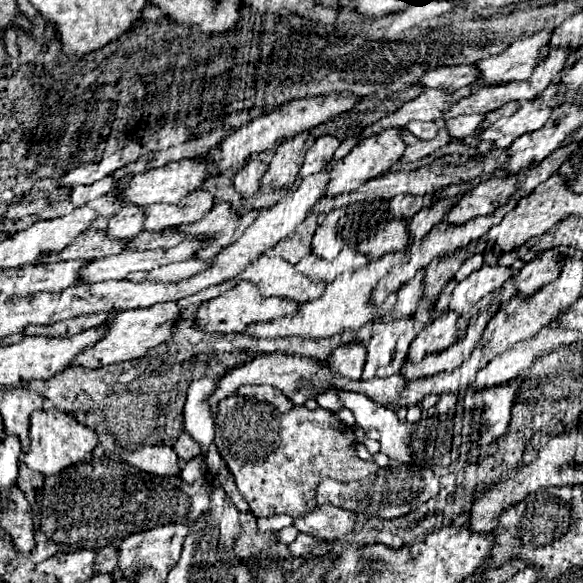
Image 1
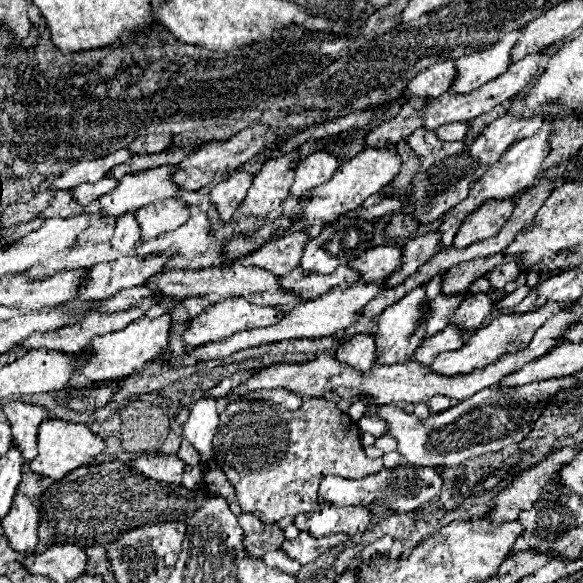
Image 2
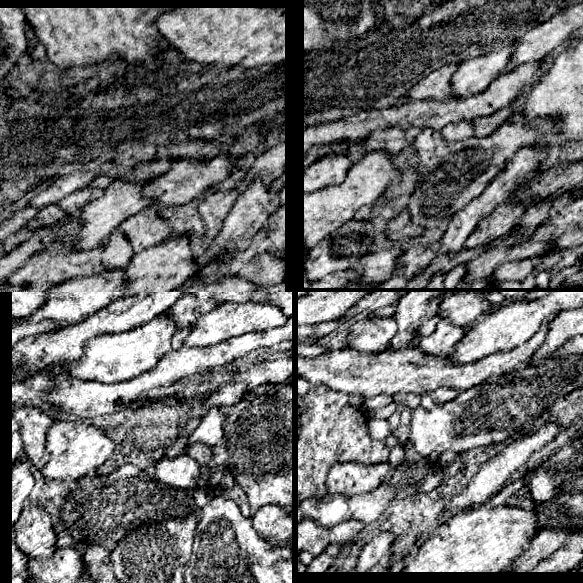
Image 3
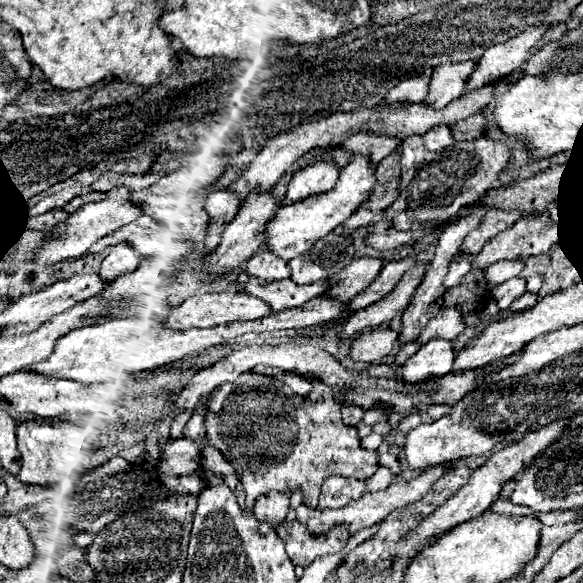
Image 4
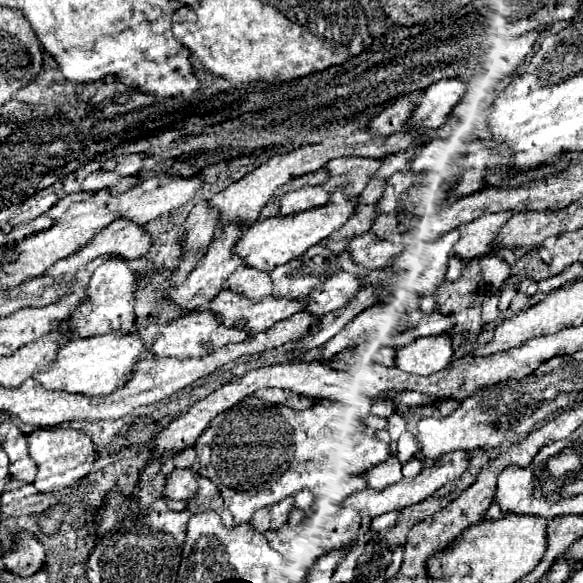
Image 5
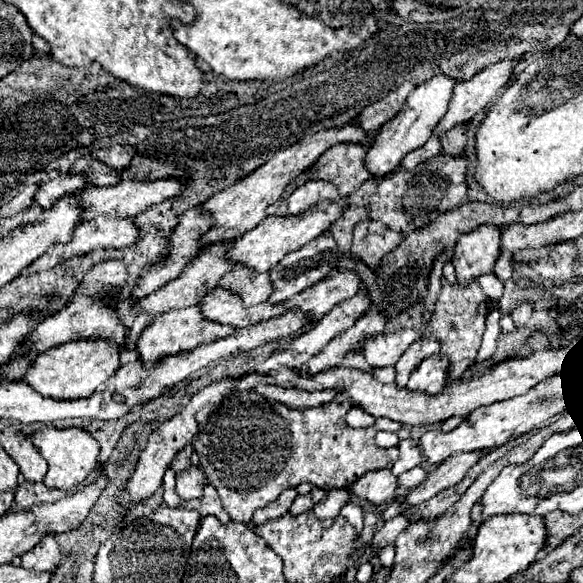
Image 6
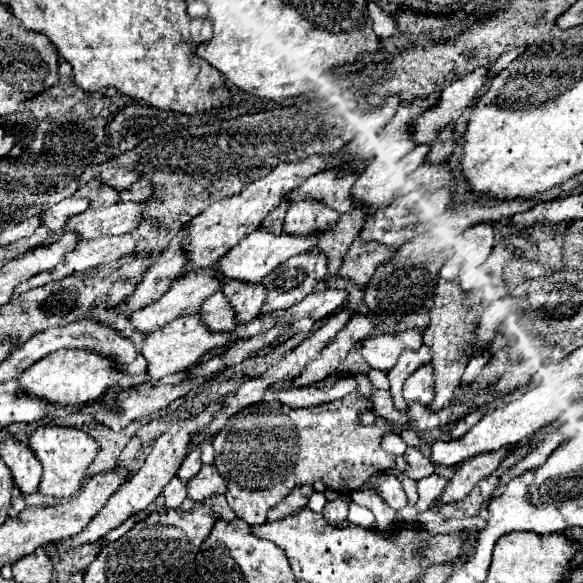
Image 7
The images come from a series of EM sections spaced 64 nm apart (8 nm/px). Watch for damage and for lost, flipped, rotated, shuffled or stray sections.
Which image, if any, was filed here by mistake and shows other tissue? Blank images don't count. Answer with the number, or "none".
none

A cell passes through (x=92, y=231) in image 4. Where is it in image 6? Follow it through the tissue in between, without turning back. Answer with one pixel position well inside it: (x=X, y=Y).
(x=15, y=252)

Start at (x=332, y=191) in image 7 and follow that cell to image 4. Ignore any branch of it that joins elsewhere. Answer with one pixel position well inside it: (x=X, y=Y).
(x=375, y=146)

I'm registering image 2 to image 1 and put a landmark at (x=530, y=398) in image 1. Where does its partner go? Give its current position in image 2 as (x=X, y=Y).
(x=548, y=406)

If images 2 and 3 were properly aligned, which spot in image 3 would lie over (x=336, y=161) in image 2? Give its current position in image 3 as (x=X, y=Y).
(x=348, y=157)

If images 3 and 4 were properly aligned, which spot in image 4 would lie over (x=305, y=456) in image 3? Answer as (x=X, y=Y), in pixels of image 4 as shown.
(x=300, y=462)

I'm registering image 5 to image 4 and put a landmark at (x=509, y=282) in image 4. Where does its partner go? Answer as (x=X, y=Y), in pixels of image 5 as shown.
(x=506, y=279)

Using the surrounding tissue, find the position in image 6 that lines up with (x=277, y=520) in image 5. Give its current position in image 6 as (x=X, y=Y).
(x=273, y=519)

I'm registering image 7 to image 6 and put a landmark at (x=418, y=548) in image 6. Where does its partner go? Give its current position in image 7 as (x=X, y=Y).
(x=431, y=558)

